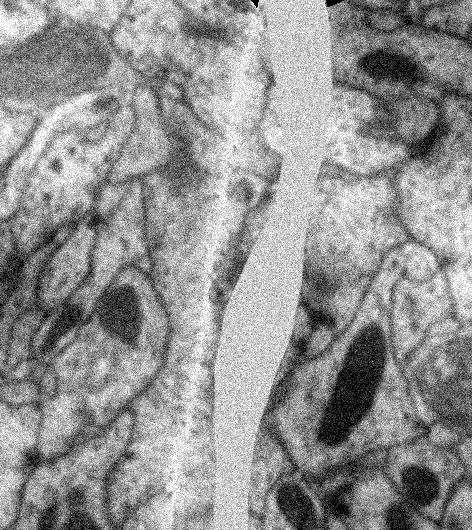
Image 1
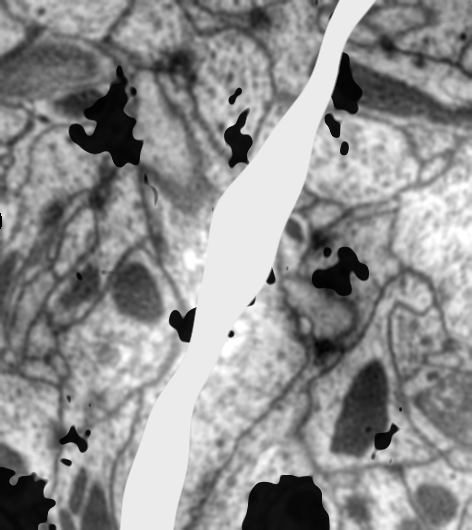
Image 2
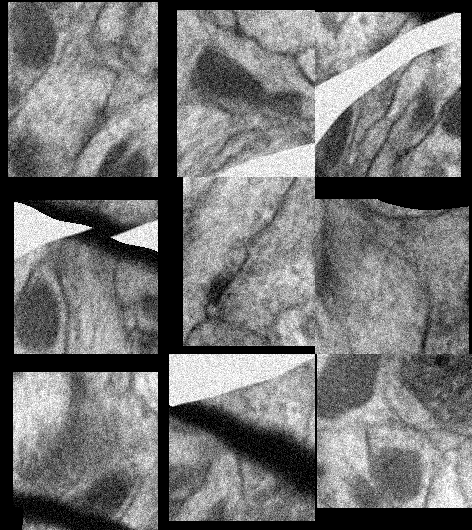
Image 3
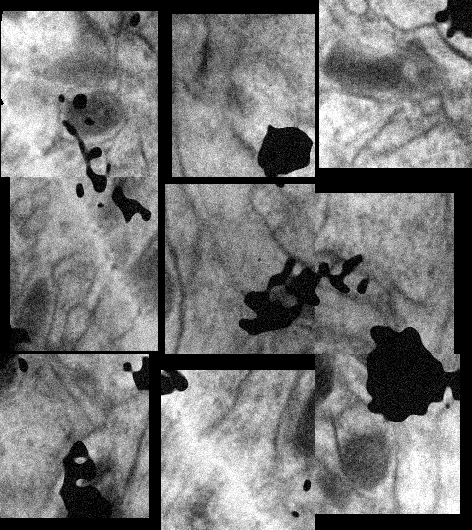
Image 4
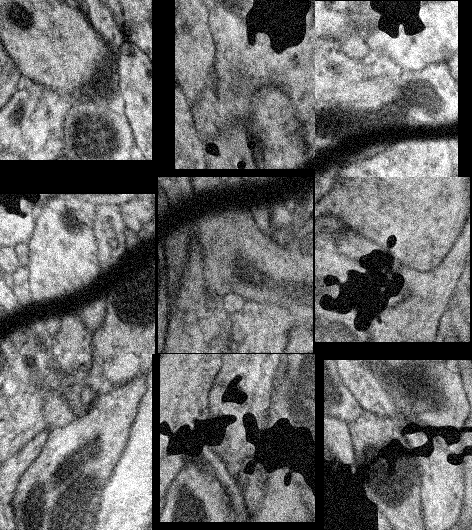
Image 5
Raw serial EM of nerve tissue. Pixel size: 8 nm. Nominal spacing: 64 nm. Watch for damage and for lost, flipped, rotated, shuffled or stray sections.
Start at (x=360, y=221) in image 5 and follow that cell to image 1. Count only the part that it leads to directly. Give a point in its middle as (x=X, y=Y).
(x=459, y=194)

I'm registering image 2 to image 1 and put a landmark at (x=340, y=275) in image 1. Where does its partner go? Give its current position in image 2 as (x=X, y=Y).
(x=349, y=308)

